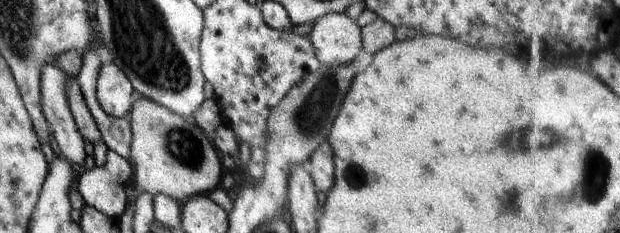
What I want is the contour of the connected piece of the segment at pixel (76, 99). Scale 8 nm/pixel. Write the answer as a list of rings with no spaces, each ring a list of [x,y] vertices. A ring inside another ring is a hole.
[[[66,76],[66,97],[68,97],[68,105],[74,121],[78,127],[78,131],[82,134],[83,139],[87,139],[94,146],[100,141],[101,133],[96,127],[96,123],[90,110],[86,107],[86,102],[82,93],[80,93],[80,86],[75,77]]]

